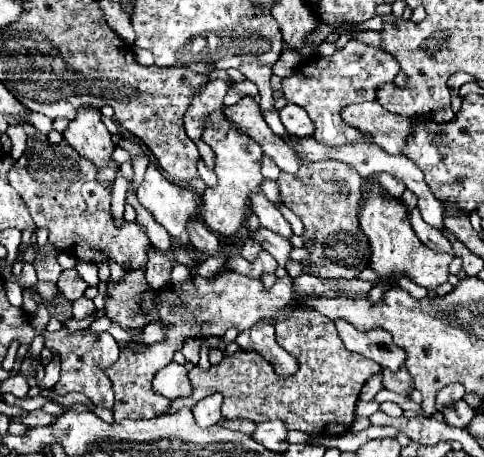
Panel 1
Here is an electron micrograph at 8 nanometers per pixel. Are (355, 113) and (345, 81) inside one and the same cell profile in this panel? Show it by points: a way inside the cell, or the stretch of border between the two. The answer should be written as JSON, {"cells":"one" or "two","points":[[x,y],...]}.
{"cells":"two","points":[[371,143],[369,135],[365,135],[354,127],[348,126],[342,120],[341,111],[350,104],[374,101],[376,99]]}

